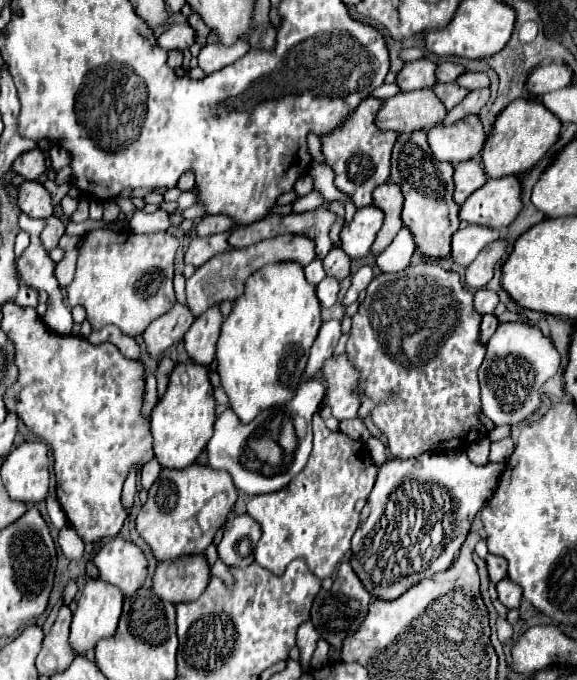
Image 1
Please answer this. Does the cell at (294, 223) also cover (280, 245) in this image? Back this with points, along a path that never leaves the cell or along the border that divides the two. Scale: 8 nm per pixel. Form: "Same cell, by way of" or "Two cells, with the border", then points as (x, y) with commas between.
Two cells, with the border (230, 249), (248, 248), (257, 242), (280, 235), (301, 235), (315, 241), (316, 257)

